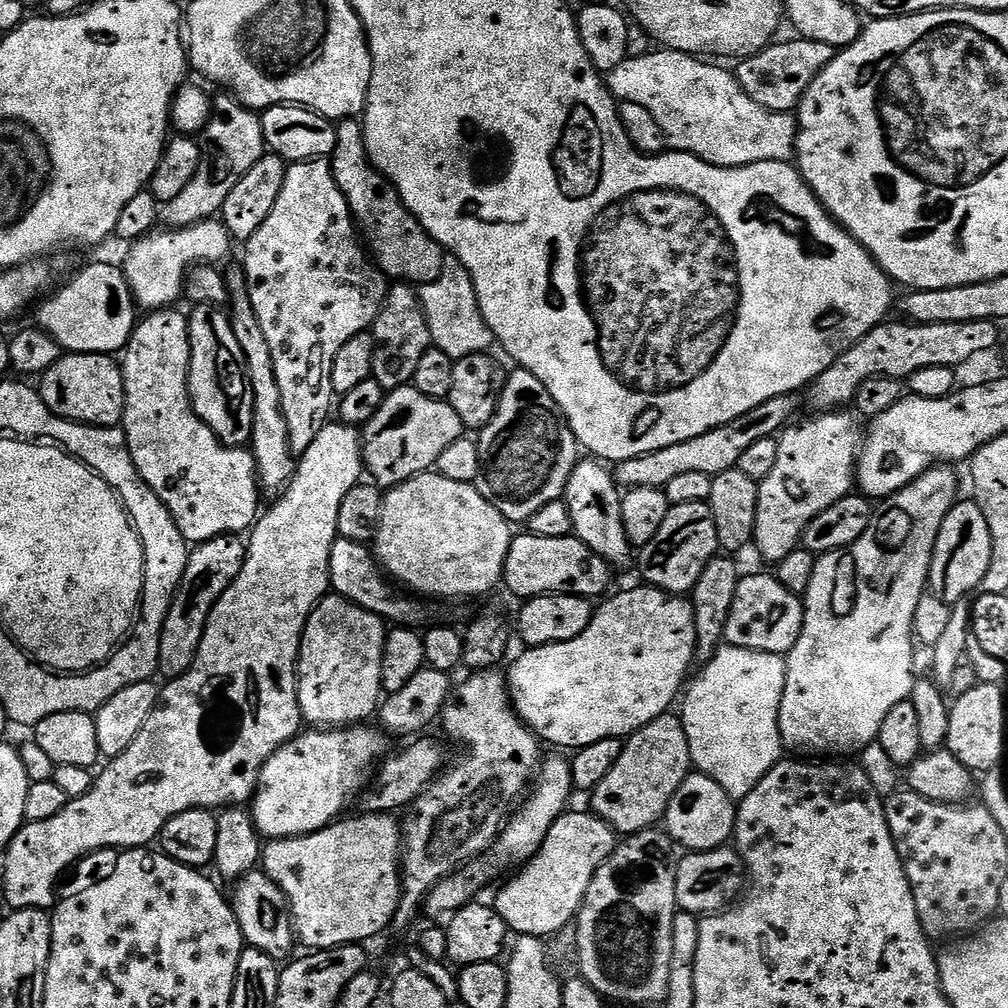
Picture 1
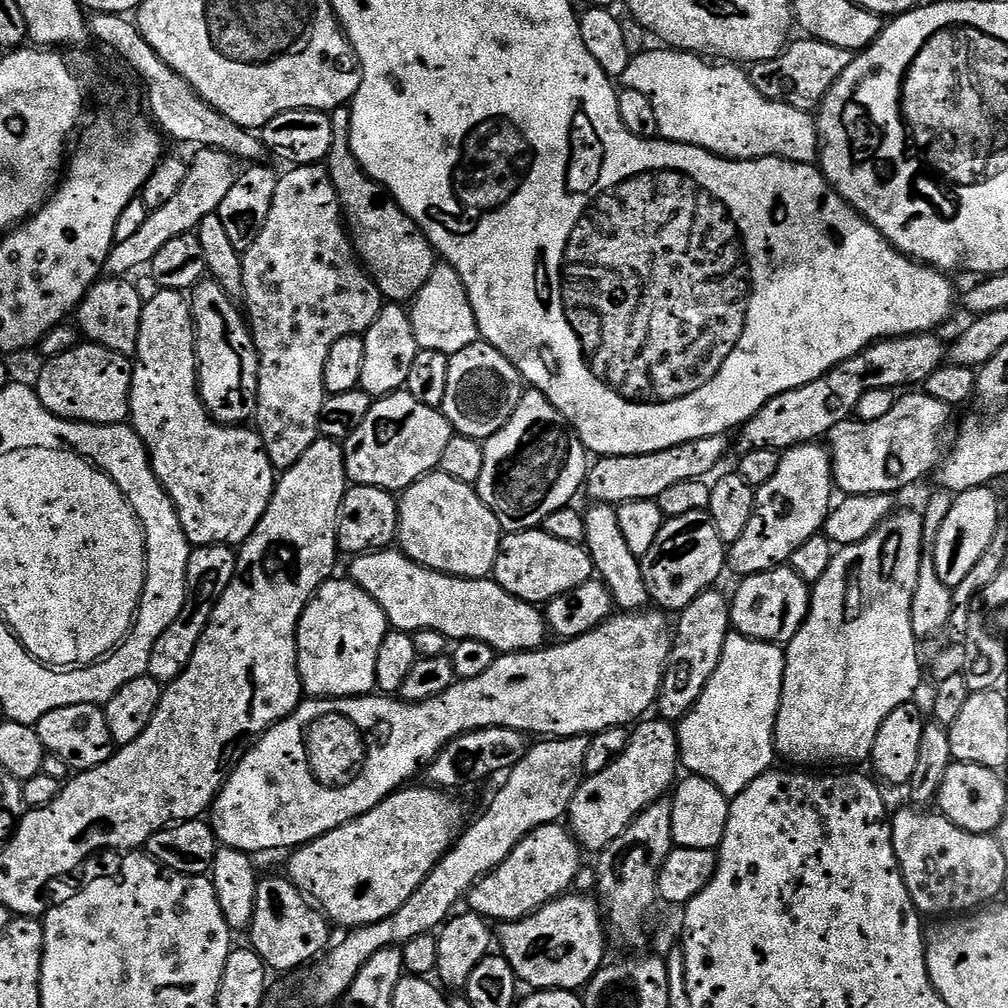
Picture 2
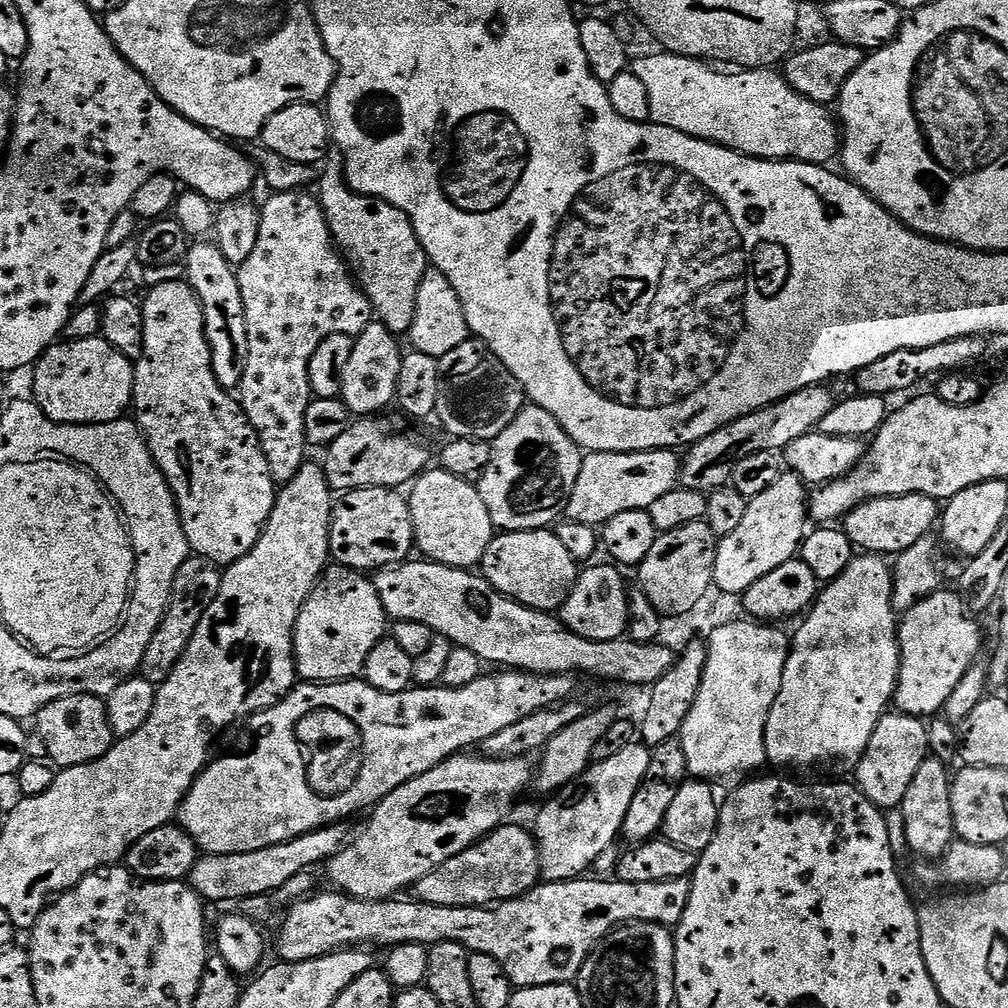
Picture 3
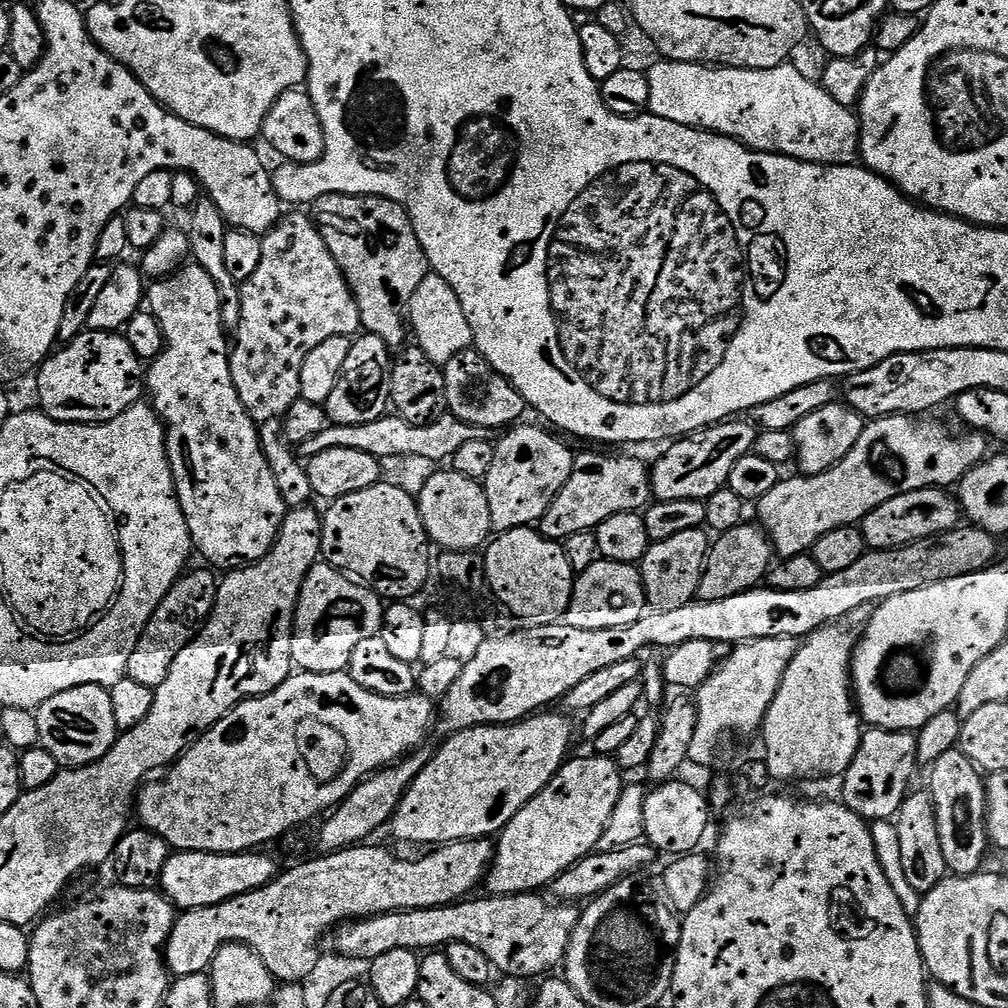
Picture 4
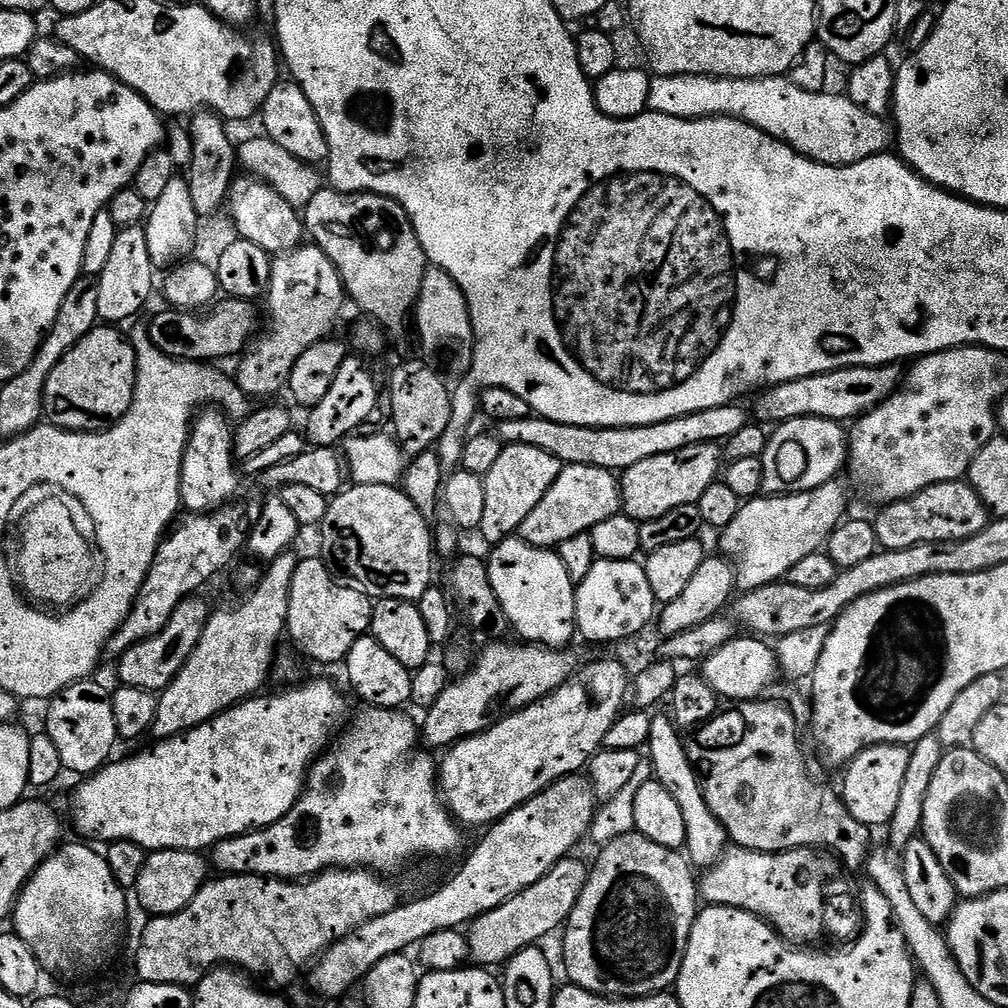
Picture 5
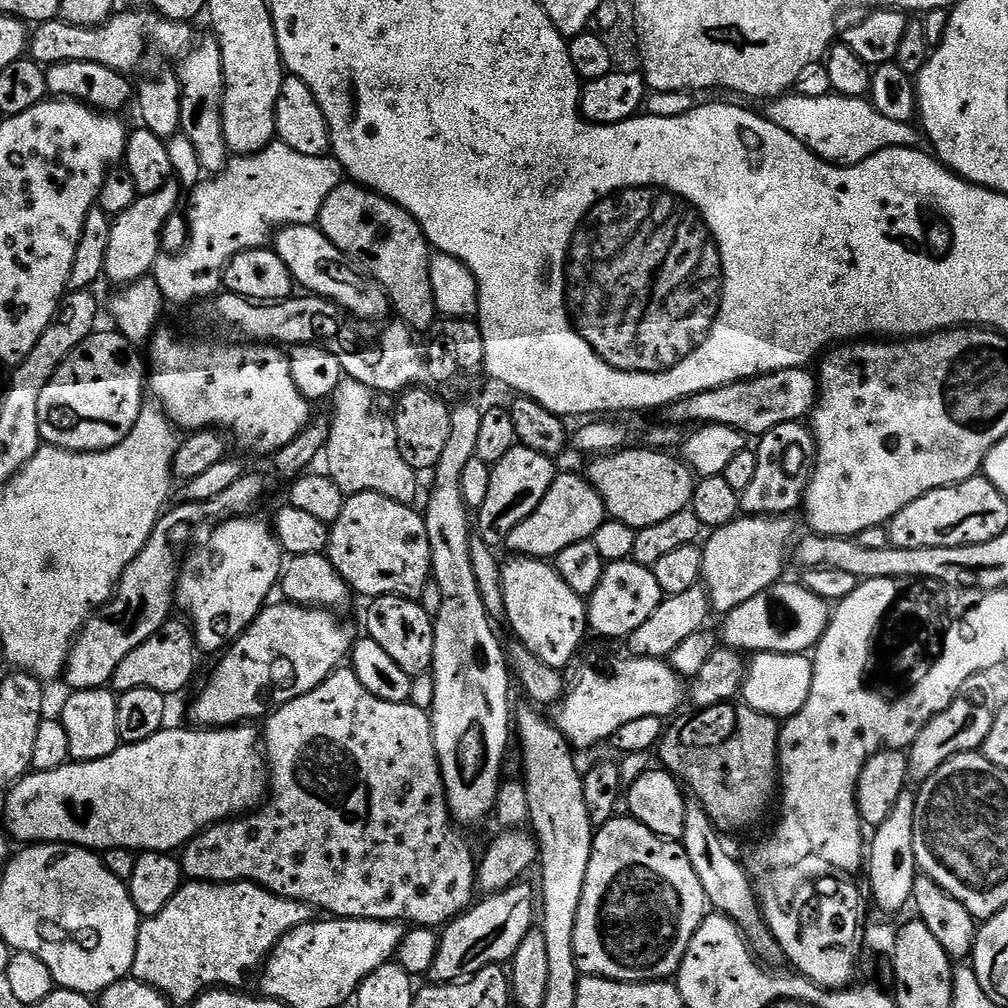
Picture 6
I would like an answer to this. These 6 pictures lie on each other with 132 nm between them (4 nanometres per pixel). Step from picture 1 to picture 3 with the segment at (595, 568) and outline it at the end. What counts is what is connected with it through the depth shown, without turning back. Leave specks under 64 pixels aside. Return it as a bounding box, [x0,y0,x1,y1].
[479,530,578,613]

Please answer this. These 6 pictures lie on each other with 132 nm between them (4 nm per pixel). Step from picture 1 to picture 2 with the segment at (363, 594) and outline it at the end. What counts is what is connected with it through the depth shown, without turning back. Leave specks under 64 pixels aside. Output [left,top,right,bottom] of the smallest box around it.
[347,550,550,654]

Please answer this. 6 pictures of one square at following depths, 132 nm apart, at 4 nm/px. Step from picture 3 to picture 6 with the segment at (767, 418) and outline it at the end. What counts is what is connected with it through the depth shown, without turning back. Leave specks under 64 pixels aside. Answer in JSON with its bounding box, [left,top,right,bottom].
[586,446,697,529]

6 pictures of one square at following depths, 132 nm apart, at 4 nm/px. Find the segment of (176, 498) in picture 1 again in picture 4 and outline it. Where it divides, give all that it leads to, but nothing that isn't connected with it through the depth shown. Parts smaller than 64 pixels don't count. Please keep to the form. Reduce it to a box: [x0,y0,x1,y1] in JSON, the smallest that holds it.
[146,262,286,570]

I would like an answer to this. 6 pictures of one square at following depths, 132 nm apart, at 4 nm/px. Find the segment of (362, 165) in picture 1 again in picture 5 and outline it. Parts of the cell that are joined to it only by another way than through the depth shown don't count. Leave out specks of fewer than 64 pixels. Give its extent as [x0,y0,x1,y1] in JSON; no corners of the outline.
[302,186,430,333]

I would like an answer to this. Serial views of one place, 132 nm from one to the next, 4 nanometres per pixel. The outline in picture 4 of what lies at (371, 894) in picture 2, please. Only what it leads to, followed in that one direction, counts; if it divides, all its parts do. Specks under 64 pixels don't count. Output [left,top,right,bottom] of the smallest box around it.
[390,710,572,846]

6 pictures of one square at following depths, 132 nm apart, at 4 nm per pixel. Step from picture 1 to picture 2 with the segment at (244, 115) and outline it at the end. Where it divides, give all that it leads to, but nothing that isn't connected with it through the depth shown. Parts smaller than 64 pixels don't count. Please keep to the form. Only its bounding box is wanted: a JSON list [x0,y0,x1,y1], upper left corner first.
[103,148,238,278]

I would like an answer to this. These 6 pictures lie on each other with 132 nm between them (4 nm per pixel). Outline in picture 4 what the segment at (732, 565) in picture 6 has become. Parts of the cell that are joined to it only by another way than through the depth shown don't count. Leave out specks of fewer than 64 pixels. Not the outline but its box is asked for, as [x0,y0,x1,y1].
[755,416,989,558]

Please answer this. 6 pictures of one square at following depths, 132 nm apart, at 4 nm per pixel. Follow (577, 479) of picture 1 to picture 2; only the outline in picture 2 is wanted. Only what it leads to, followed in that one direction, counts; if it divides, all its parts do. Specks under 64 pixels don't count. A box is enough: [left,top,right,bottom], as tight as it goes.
[583,503,649,613]

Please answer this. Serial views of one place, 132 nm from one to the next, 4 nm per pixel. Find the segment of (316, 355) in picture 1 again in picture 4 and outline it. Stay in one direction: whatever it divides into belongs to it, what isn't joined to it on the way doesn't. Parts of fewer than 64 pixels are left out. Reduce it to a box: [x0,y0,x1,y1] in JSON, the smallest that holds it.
[228,210,361,510]

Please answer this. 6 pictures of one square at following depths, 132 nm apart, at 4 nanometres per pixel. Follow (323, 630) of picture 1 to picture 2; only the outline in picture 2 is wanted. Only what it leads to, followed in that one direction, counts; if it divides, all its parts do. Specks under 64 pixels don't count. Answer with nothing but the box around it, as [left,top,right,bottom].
[296,578,390,698]

